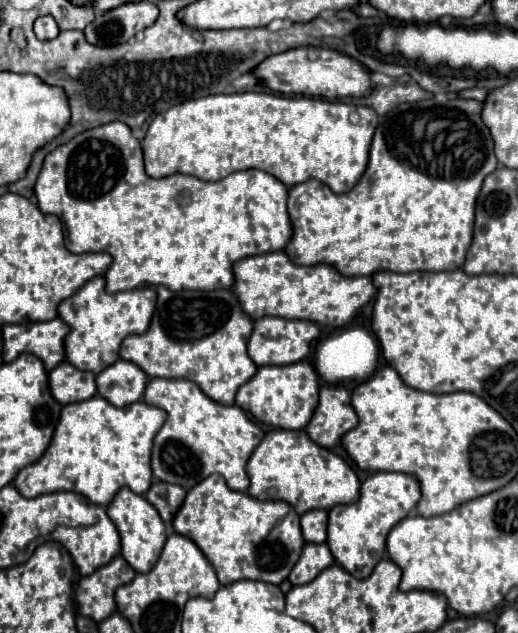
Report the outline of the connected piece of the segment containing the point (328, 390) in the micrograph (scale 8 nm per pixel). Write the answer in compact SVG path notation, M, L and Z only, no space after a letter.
M322 386L318 406L312 420L304 428L316 444L332 448L340 442L342 434L358 424L356 412L350 406L350 392L344 386Z

